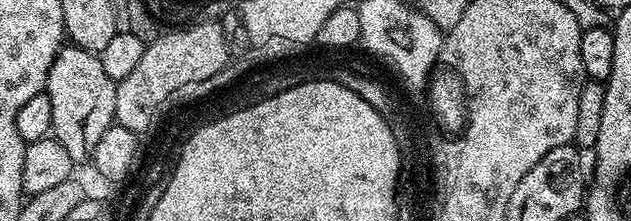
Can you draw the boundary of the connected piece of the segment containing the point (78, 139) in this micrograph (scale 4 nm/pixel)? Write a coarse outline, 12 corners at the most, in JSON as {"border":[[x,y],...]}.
{"border":[[68,43],[50,67],[51,136],[87,162],[115,122],[116,82]]}

